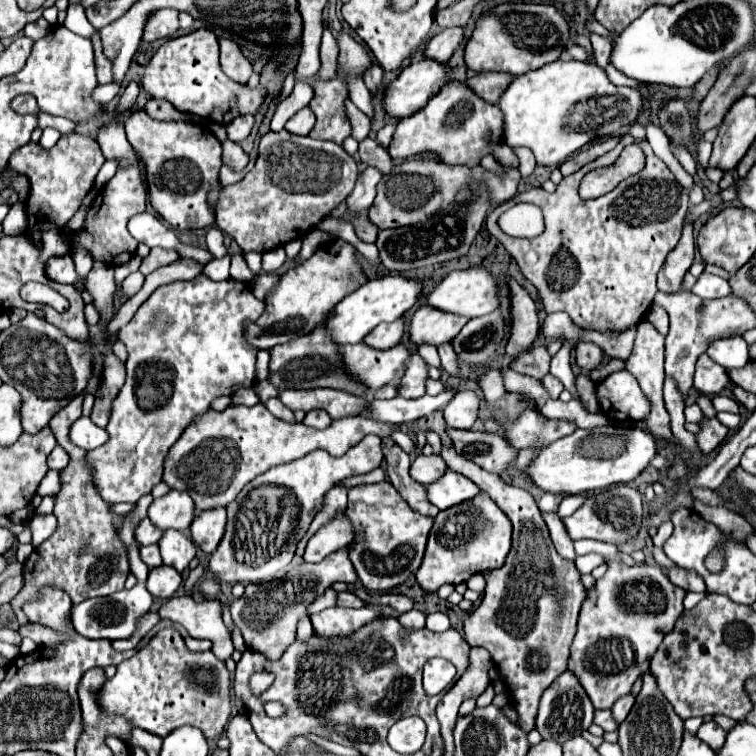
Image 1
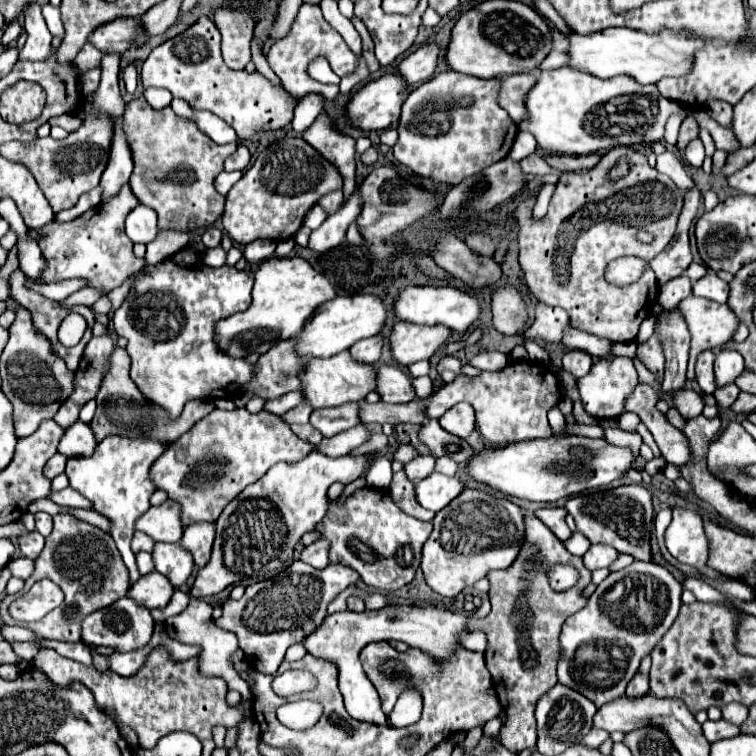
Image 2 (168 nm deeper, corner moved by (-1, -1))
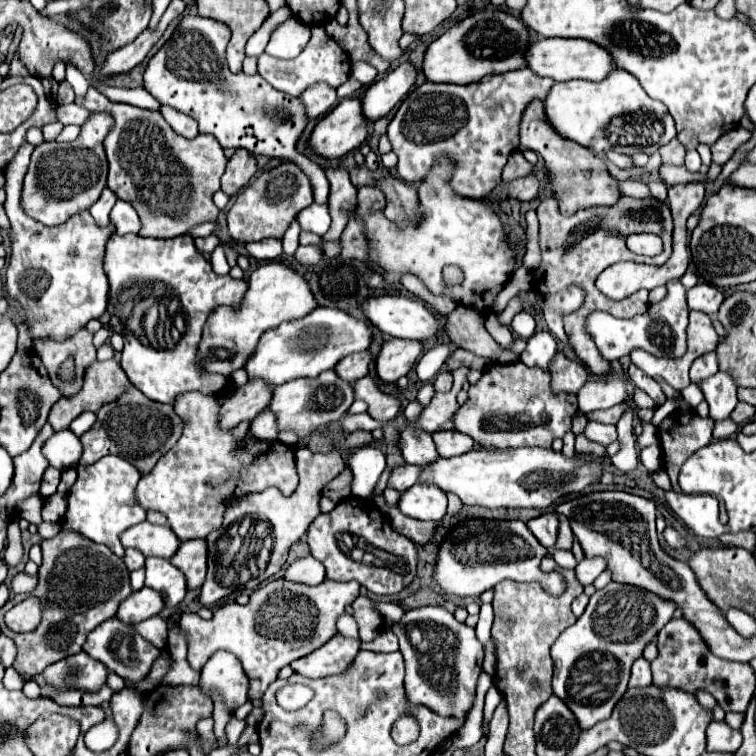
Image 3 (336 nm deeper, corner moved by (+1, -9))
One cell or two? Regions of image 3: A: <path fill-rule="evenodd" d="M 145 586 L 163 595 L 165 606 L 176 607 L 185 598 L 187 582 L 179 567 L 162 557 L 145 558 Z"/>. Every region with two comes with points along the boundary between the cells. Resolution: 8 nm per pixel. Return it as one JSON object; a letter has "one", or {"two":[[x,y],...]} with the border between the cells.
{"A":"one"}

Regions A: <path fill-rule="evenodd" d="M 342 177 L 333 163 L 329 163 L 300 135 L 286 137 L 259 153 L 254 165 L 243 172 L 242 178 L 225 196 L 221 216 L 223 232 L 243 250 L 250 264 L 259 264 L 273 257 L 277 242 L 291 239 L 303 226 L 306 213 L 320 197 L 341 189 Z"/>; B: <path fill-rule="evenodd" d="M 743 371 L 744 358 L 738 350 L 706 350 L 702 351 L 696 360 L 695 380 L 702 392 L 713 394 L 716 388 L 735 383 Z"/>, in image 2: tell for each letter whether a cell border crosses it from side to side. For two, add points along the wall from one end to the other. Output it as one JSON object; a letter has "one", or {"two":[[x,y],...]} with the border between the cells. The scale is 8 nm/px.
{"A":{"two":[[276,242],[272,238],[257,238],[241,247]]},"B":{"two":[[716,351],[712,369],[714,382],[717,387]]}}

